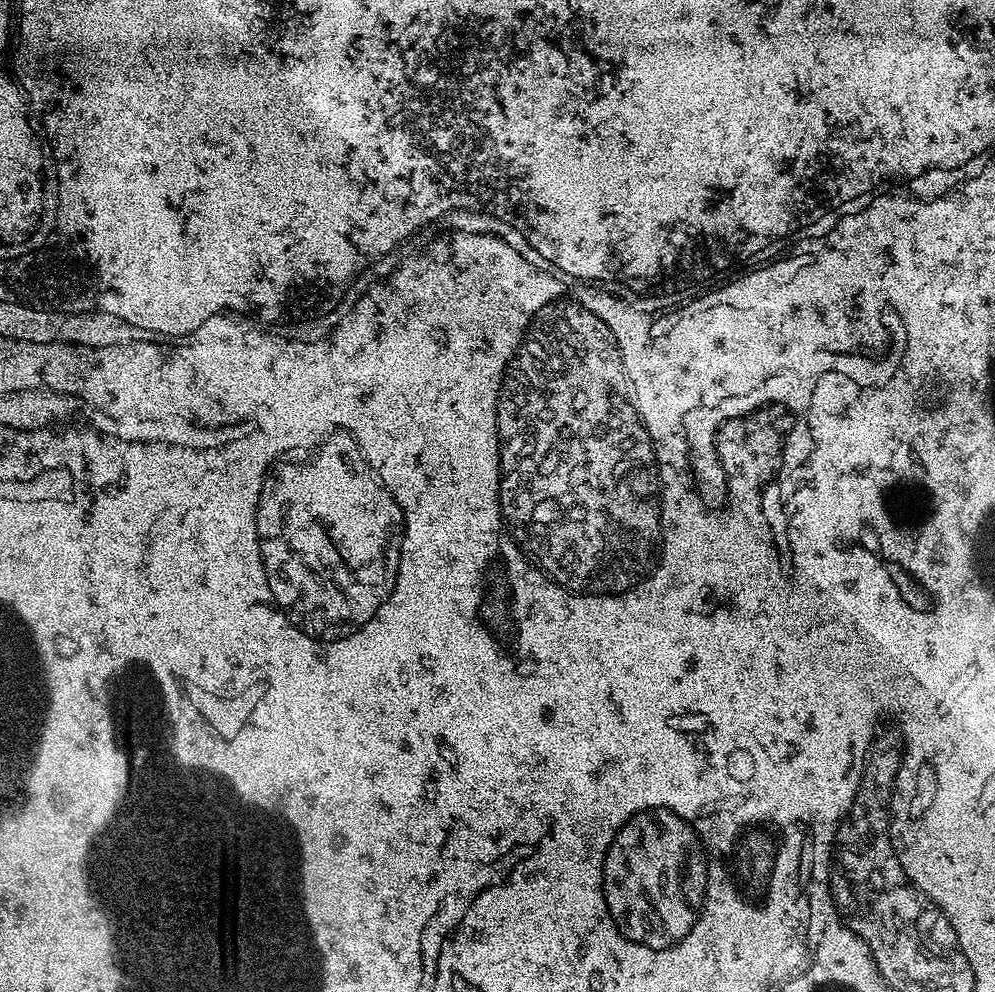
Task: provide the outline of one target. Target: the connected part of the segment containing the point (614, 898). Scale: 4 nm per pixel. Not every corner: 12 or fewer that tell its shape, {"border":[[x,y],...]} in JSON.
{"border":[[632,820],[602,860],[620,933],[670,948],[704,907],[705,845]]}

